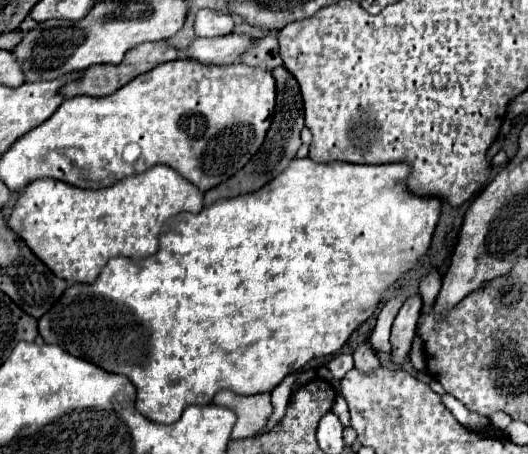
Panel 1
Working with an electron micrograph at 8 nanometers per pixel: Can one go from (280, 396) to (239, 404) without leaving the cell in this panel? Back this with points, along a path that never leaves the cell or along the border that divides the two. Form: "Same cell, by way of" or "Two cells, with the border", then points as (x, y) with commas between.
Two cells, with the border (258, 434), (264, 428), (264, 425), (267, 423), (268, 417), (272, 414), (270, 393)

